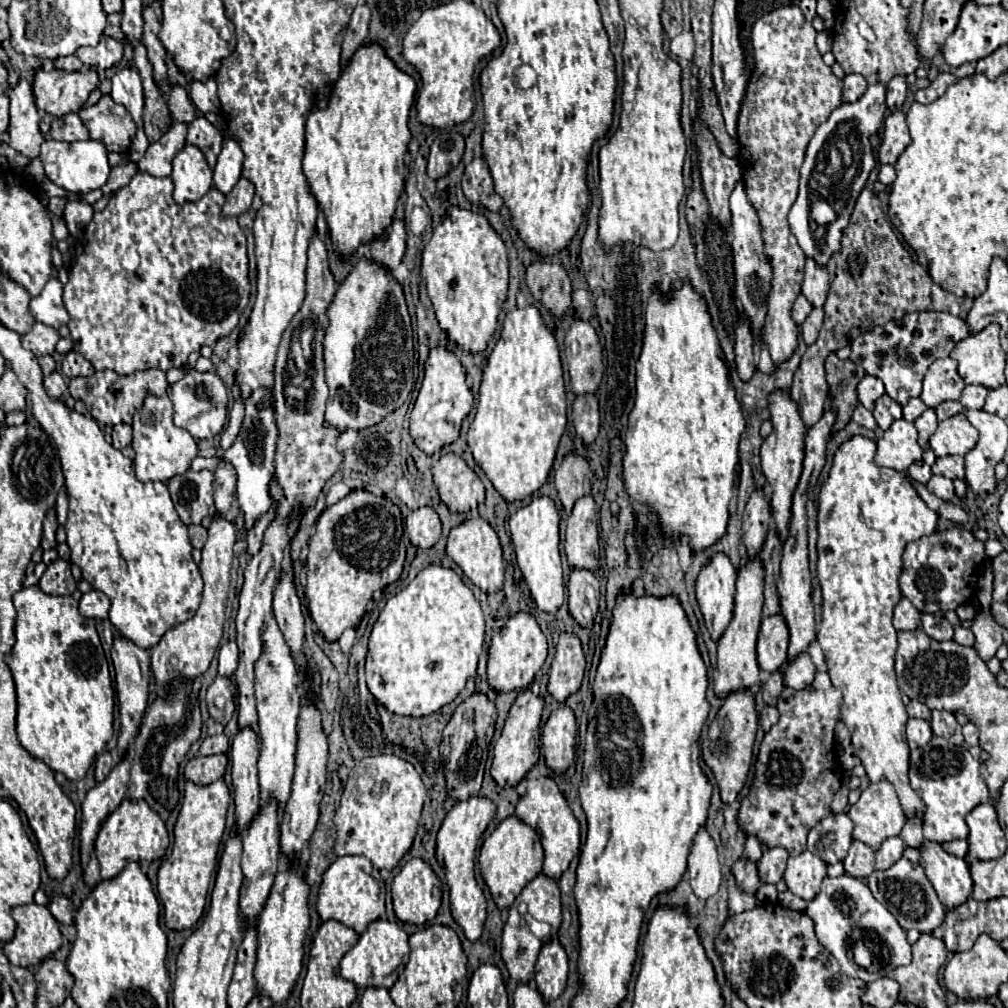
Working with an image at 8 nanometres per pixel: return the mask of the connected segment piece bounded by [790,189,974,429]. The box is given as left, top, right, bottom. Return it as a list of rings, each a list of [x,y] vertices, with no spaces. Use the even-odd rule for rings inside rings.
[[[862,189],[856,207],[850,217],[850,225],[842,233],[840,253],[834,253],[828,261],[830,273],[830,293],[824,303],[824,323],[820,335],[814,345],[808,347],[804,353],[800,367],[794,375],[794,383],[790,387],[790,397],[798,405],[802,421],[806,429],[810,429],[824,413],[824,405],[828,401],[828,383],[824,373],[824,359],[830,351],[836,351],[850,341],[870,331],[874,325],[884,325],[892,319],[900,319],[906,313],[914,311],[948,311],[960,319],[966,319],[974,299],[970,297],[956,297],[952,293],[942,291],[928,271],[920,267],[908,249],[900,243],[898,235],[890,227],[880,199],[870,191]],[[922,273],[924,273],[924,287],[922,287]]]

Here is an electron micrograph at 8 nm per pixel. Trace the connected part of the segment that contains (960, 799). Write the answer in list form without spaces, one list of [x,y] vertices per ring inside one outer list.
[[[934,735],[930,743],[910,753],[908,779],[912,789],[920,795],[924,803],[924,837],[932,841],[944,843],[952,839],[964,839],[968,835],[968,825],[964,817],[976,805],[990,801],[988,787],[980,775],[980,761],[974,759],[966,747],[952,745],[944,737]]]

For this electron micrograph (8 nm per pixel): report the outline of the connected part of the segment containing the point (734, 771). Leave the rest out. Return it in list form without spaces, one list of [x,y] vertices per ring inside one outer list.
[[[738,691],[728,695],[706,731],[706,739],[702,743],[702,757],[704,757],[704,763],[710,767],[710,771],[714,773],[714,779],[720,787],[720,797],[726,805],[734,803],[738,793],[746,785],[746,777],[752,763],[756,731],[758,731],[758,715],[756,715],[754,697],[750,691]]]

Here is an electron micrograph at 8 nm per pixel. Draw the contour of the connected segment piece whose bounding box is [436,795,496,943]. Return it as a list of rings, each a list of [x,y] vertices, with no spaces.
[[[474,795],[468,801],[460,801],[444,817],[442,827],[438,831],[438,841],[436,841],[436,857],[440,863],[444,863],[444,871],[446,871],[444,875],[446,875],[448,887],[450,887],[452,917],[462,927],[464,935],[472,943],[480,937],[484,921],[486,921],[486,899],[474,879],[474,855],[476,855],[478,839],[490,825],[494,813],[496,813],[496,805],[488,797]]]

